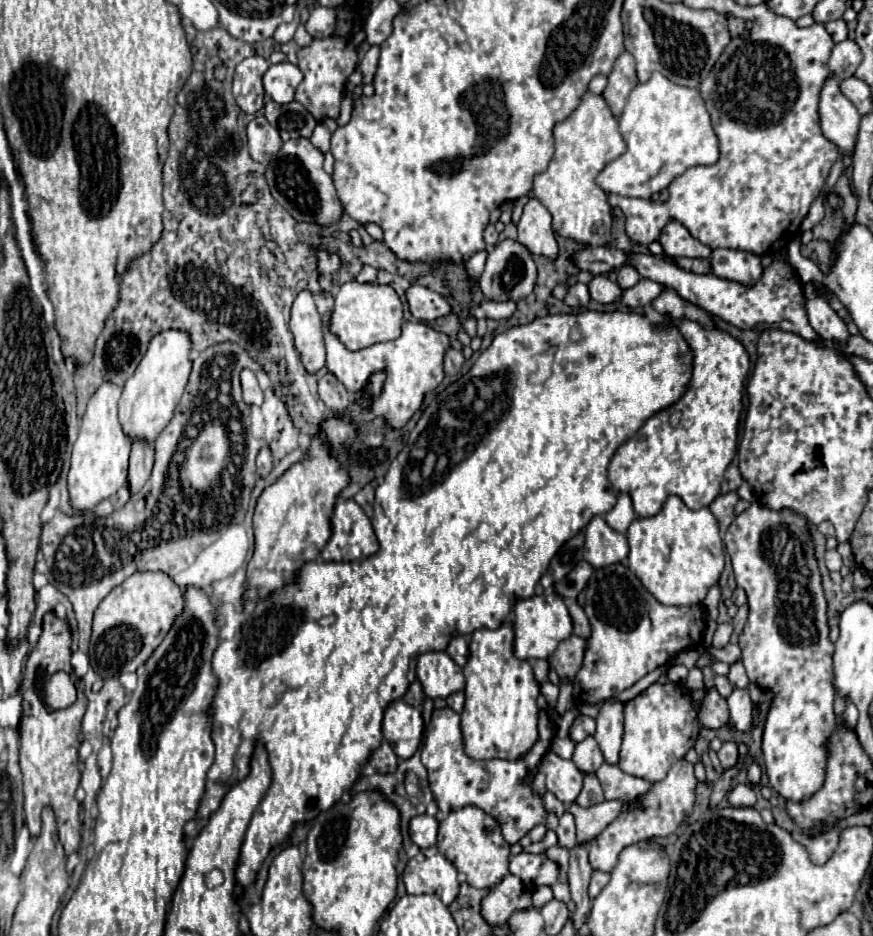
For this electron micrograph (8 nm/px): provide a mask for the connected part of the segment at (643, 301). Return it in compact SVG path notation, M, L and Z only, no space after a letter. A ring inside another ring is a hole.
M640 279L640 283L636 283L636 287L630 287L624 291L622 295L622 303L628 307L644 307L650 301L654 301L660 293L664 291L664 285L652 281L652 279Z

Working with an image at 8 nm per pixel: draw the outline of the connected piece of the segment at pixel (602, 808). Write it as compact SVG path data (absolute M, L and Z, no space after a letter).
M620 799L604 801L598 803L596 807L580 807L578 803L570 803L566 811L574 815L576 829L578 829L578 843L588 843L592 837L602 833L604 827L608 827L622 811L622 805L624 801Z

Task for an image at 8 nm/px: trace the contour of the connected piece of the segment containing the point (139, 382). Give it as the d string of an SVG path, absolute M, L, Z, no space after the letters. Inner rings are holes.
M162 331L158 333L142 357L140 365L136 367L134 375L126 381L122 389L122 397L118 401L118 419L120 425L124 427L124 433L136 441L136 439L146 439L154 441L156 435L170 423L174 415L174 407L180 401L184 387L190 377L192 363L188 359L190 353L190 337L186 331Z

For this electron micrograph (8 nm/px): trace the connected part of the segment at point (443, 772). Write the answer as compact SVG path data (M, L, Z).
M450 707L434 709L432 719L426 727L424 747L422 747L422 763L428 769L428 781L430 789L434 793L434 799L444 815L448 815L454 809L462 809L468 805L480 807L488 815L492 815L500 827L504 839L514 845L518 843L532 827L546 823L546 809L542 795L534 793L532 787L532 771L540 765L544 751L550 749L552 737L554 737L554 719L550 717L550 711L540 711L538 721L538 741L532 745L528 753L524 753L516 761L506 759L490 759L490 761L474 761L464 753L464 737L460 729L460 715L452 711Z

